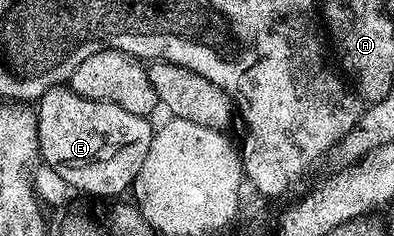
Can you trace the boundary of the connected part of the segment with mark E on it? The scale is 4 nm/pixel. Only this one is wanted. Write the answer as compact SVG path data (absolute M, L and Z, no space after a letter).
M61 84L59 86L51 86L51 88L48 89L48 91L38 99L38 109L36 110L36 123L38 124L38 140L40 141L40 156L43 165L49 166L50 168L54 168L54 172L58 172L58 176L62 176L62 180L66 180L66 184L73 191L76 189L81 190L81 192L84 194L97 194L97 196L100 198L113 197L112 199L115 199L117 196L120 196L115 196L115 194L120 194L123 192L123 190L127 191L129 187L131 187L132 183L136 181L138 172L142 172L142 164L146 160L146 152L150 152L150 144L152 143L152 135L154 133L154 126L151 126L151 124L148 123L148 121L149 119L145 117L145 115L135 114L134 112L126 112L126 108L122 108L118 104L110 104L109 102L99 102L98 100L94 100L93 98L87 98L86 96L78 96L78 92L74 92L67 85Z

